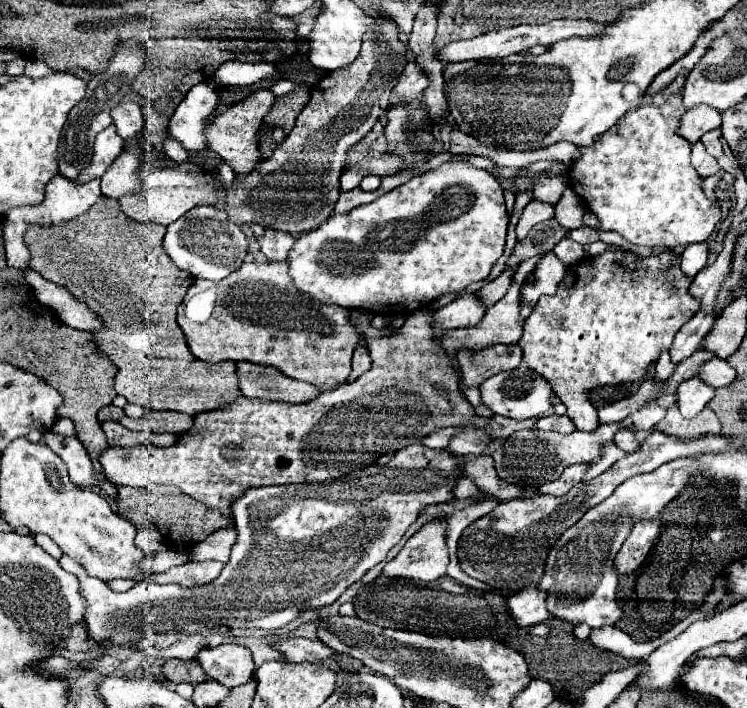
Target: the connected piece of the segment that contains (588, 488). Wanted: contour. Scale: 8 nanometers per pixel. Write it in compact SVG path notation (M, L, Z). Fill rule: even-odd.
M655 429L645 443L641 445L639 451L629 453L627 457L619 459L613 467L609 467L605 473L599 477L587 481L587 483L577 483L567 495L559 497L549 497L549 495L533 495L533 497L519 497L511 501L501 501L491 513L485 517L473 521L469 529L461 535L459 541L459 561L461 567L465 569L467 575L473 579L485 581L495 589L503 591L519 591L523 587L535 587L543 567L545 567L545 557L549 549L553 547L553 541L561 537L565 529L569 529L573 523L577 523L587 509L593 505L601 503L607 499L617 485L621 485L625 479L635 477L639 473L655 471L663 463L669 463L679 457L691 457L699 453L725 453L731 451L731 439L725 435L715 435L707 433L689 441L683 441L679 437L673 437L669 433L663 433Z

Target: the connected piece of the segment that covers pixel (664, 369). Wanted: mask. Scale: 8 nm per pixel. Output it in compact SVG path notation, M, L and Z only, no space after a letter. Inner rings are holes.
M661 351L659 361L657 361L657 365L655 365L655 379L665 381L665 379L667 379L667 377L669 377L673 371L675 371L675 365L671 363L669 353L667 353L667 351Z

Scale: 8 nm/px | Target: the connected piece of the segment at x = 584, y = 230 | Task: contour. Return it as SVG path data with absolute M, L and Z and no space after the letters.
M583 225L583 227L579 227L579 229L573 229L573 231L569 233L569 237L571 237L573 241L581 243L581 245L587 245L587 243L599 241L599 231L597 231L597 229L593 229L593 227Z

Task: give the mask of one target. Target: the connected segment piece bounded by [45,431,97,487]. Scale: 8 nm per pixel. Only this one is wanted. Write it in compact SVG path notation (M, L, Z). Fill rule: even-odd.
M49 431L49 433L45 433L45 443L65 461L65 465L69 469L69 477L75 485L79 485L79 487L97 485L97 475L93 473L89 453L77 437L57 435L57 433Z

